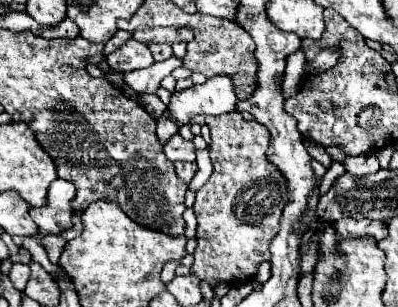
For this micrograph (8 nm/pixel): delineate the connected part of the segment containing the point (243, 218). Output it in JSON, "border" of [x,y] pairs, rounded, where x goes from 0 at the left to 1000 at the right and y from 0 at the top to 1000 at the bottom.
{"border":[[[603,365],[513,384],[533,450],[523,495],[538,560],[492,625],[497,795],[482,886],[543,938],[548,925],[623,919],[643,899],[648,866],[678,847],[673,801],[704,756],[709,684],[724,664],[724,606],[714,567],[668,515],[673,423],[663,423],[663,404],[613,391]]]}

